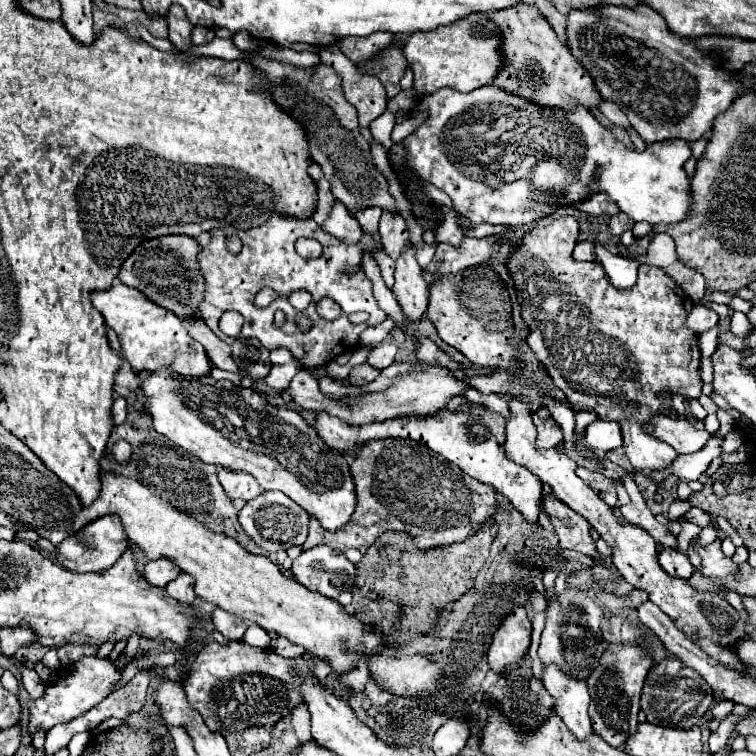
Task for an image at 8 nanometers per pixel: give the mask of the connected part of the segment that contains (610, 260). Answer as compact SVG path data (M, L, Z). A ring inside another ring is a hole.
M596 243L596 253L598 253L598 263L602 263L602 267L606 269L606 275L614 287L628 289L636 283L636 273L638 273L638 265L640 265L638 261L630 261L620 255L614 255L598 243Z

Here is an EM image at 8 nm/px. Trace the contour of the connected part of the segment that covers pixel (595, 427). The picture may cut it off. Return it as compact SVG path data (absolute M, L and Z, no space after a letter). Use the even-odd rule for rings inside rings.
M594 421L586 427L586 435L584 435L584 445L590 449L598 449L600 453L612 451L622 447L622 433L620 433L620 425L616 421Z

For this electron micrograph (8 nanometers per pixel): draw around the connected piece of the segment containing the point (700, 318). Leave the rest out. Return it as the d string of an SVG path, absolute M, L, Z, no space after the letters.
M694 307L686 319L686 329L690 329L692 333L700 335L712 327L716 327L720 321L718 313L708 309L708 307Z

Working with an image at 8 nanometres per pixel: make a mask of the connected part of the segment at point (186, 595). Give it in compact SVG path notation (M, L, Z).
M182 573L178 579L170 581L166 585L166 591L168 591L170 597L174 597L180 603L188 603L190 605L196 599L196 595L194 595L194 579L188 573Z

